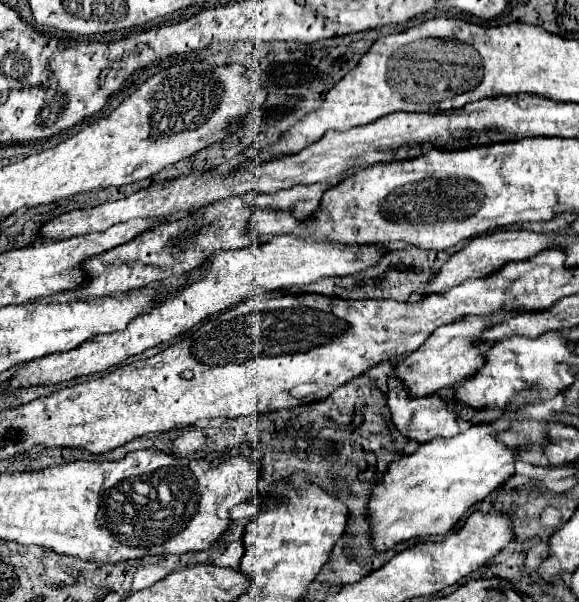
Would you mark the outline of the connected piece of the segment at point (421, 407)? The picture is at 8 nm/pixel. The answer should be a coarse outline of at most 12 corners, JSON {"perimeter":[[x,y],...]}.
{"perimeter":[[388,376],[394,426],[410,440],[452,438],[458,416],[438,394],[410,398]]}

